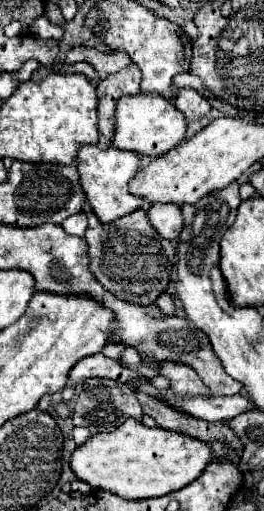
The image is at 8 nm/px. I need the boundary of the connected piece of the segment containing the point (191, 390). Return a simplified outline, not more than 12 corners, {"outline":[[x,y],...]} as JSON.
{"outline":[[158,363],[178,397],[206,395],[208,389],[188,365]]}

